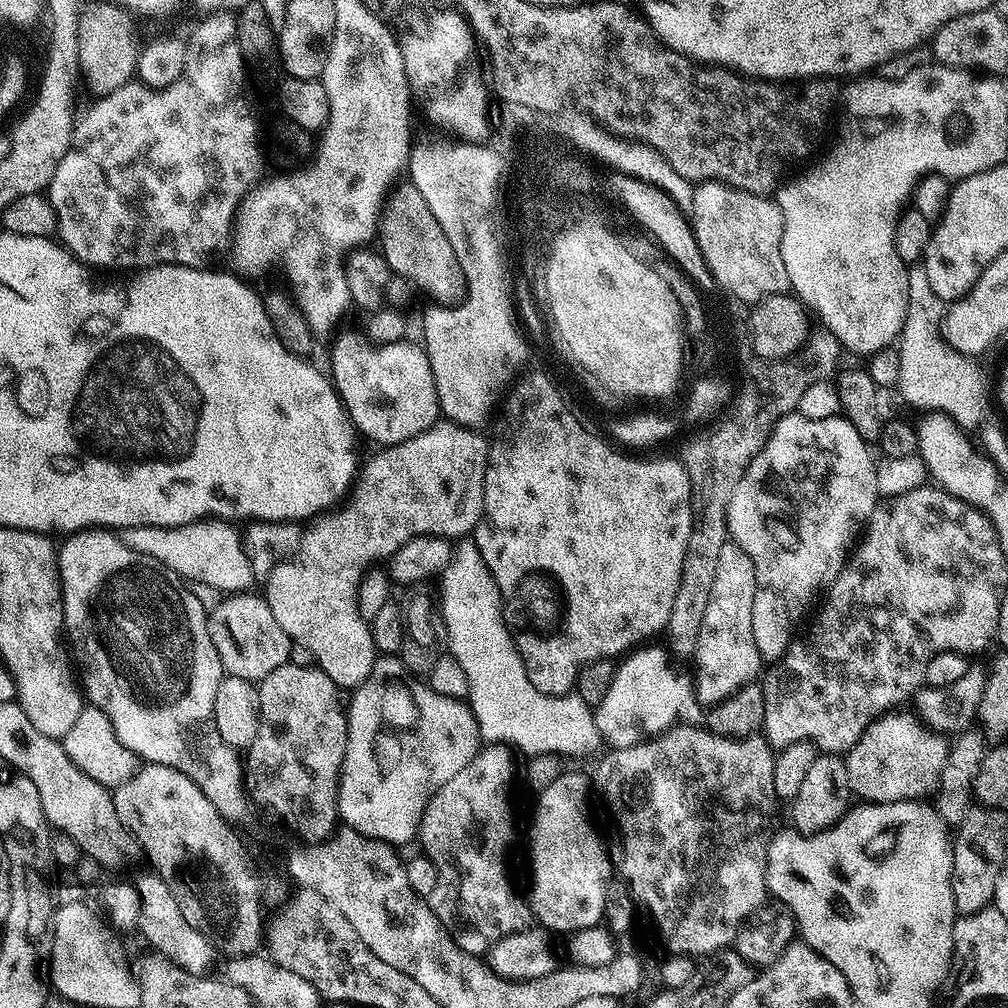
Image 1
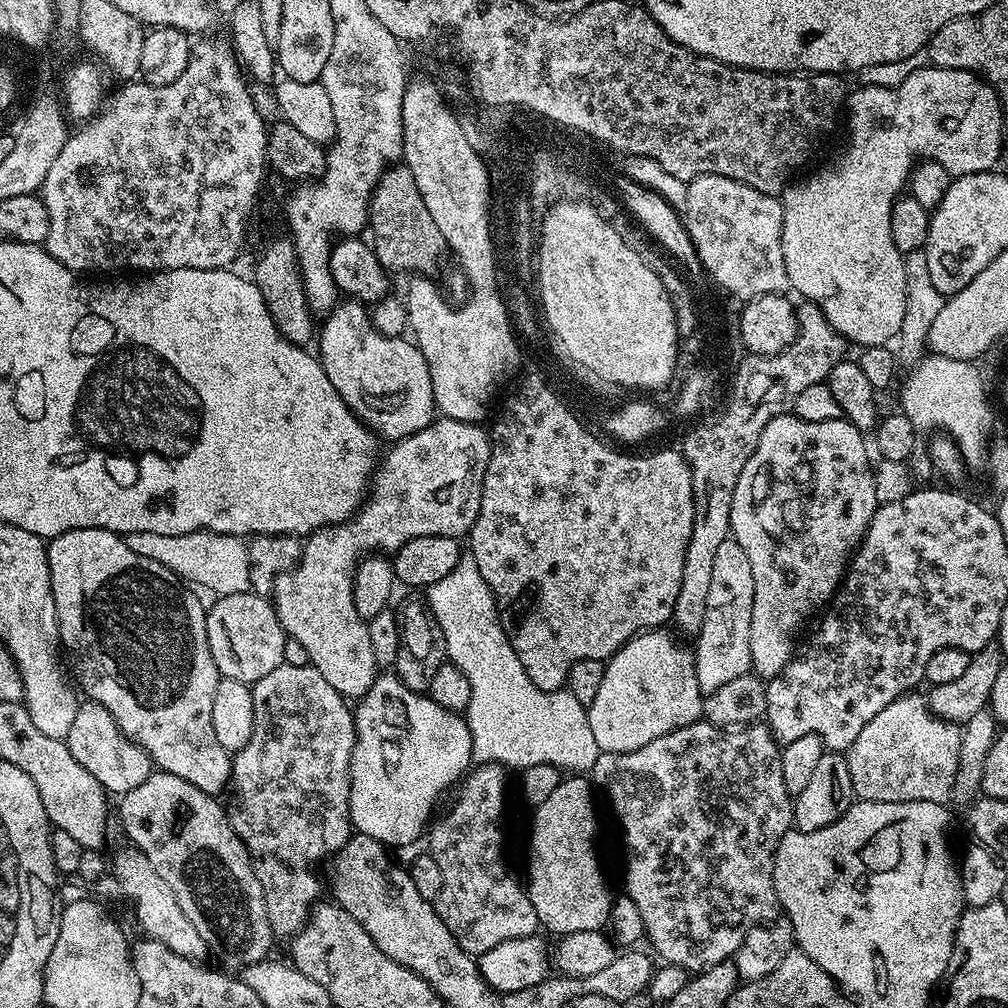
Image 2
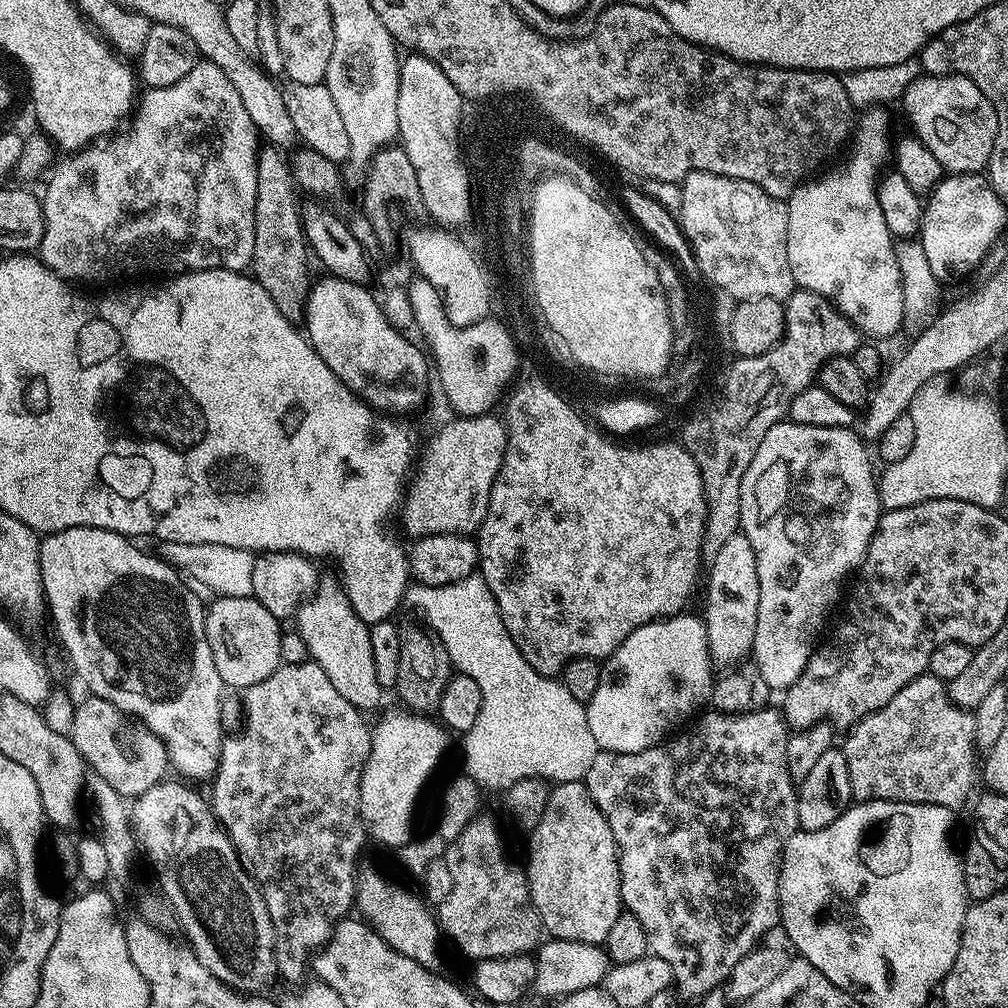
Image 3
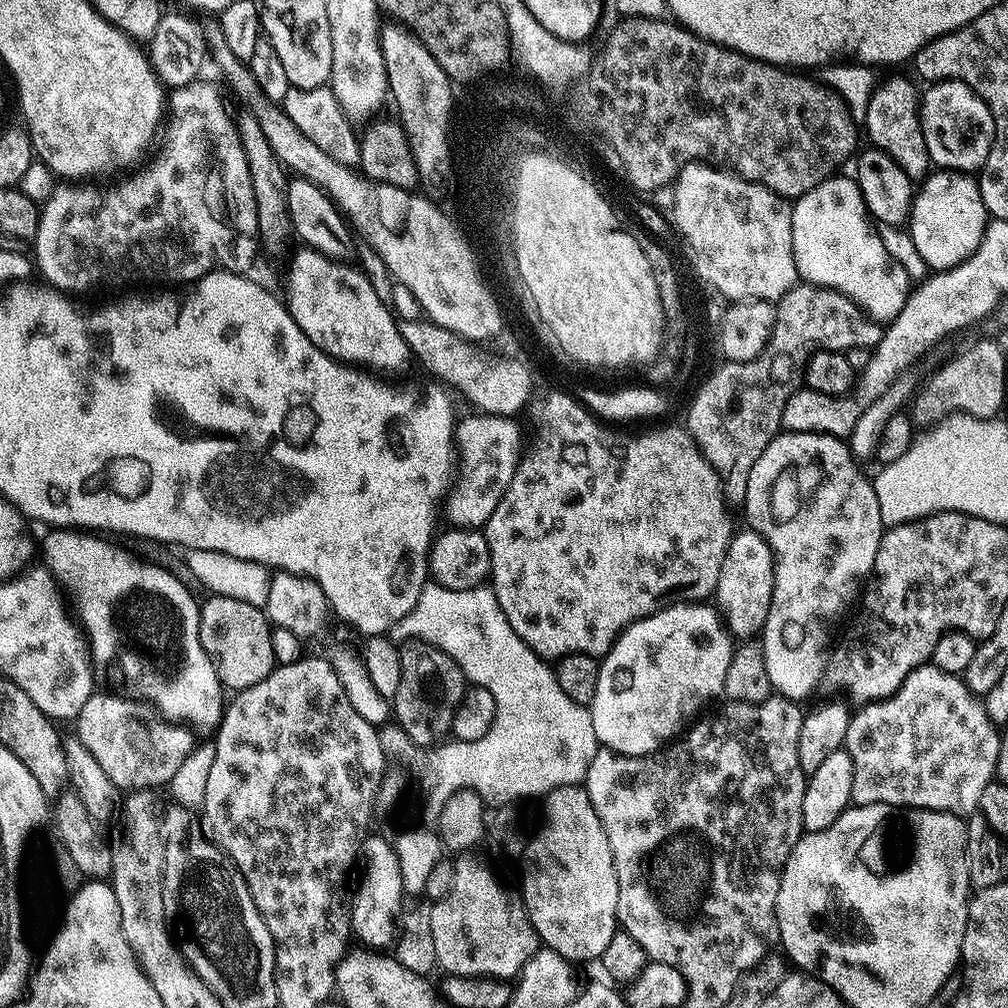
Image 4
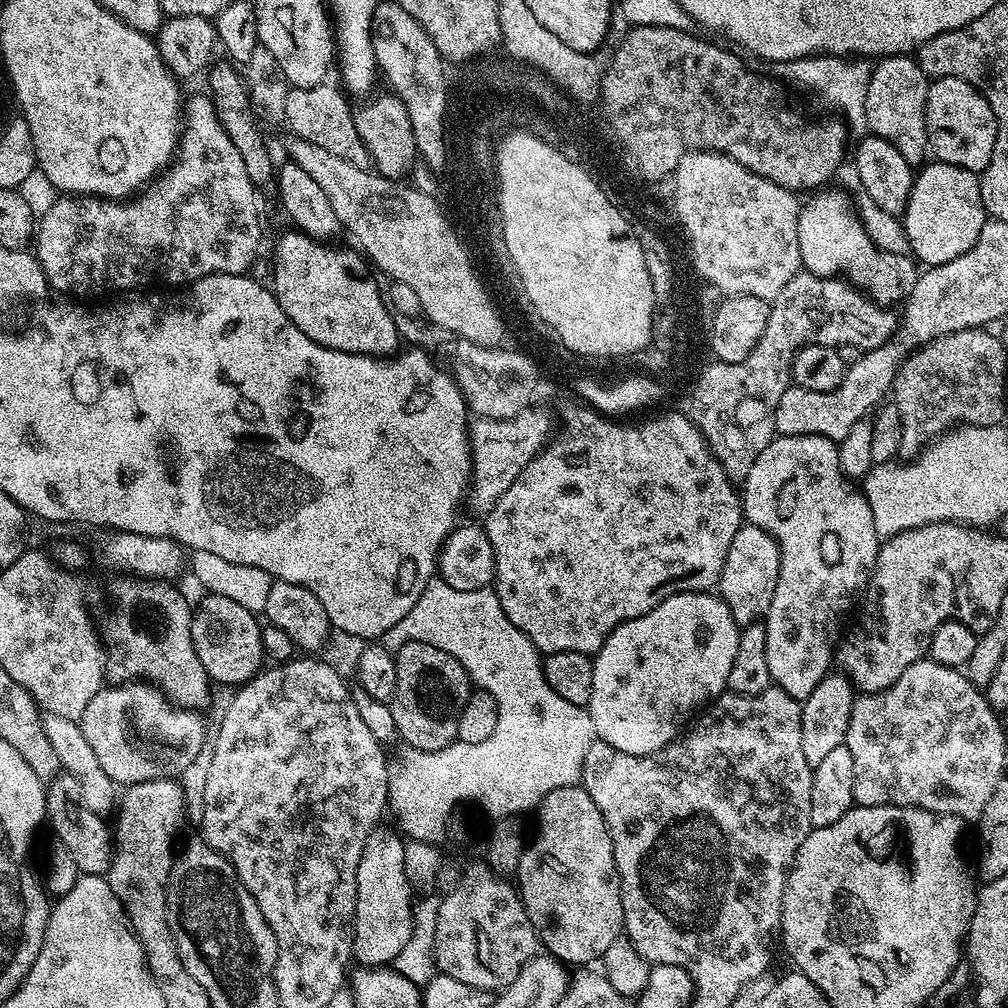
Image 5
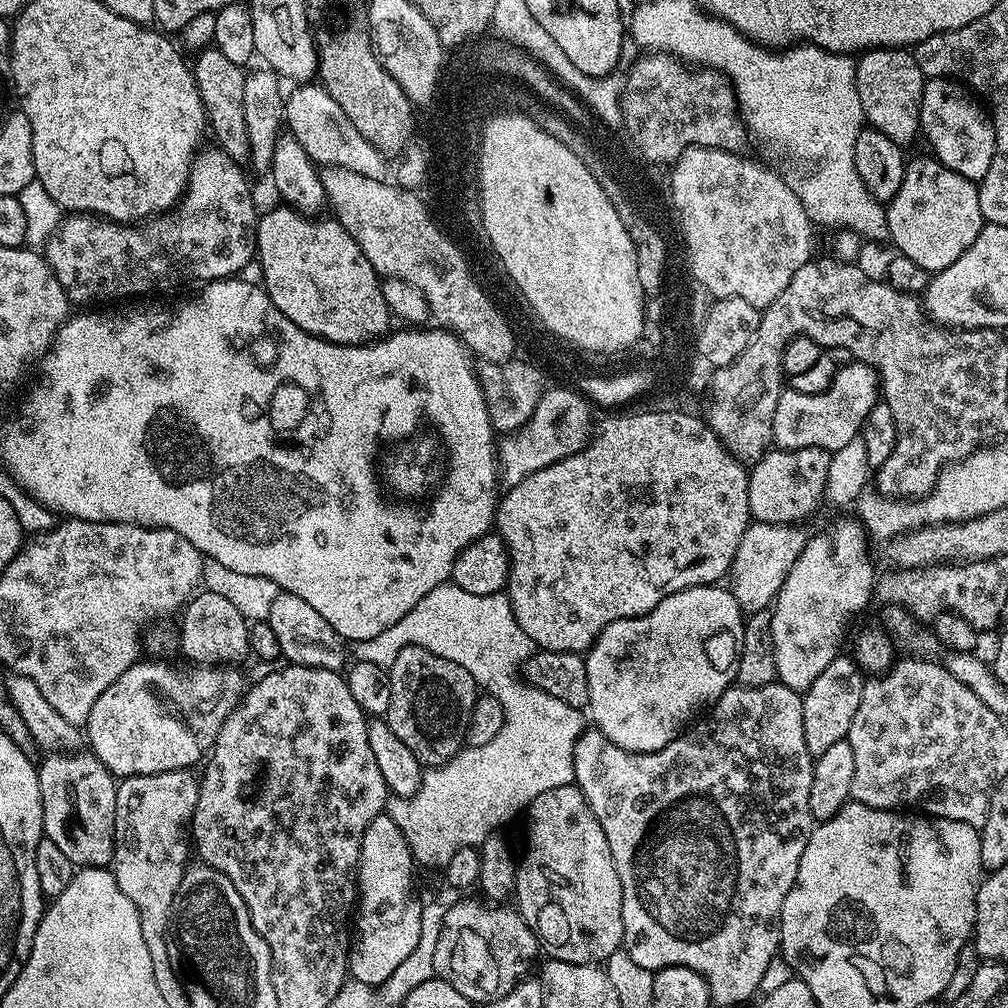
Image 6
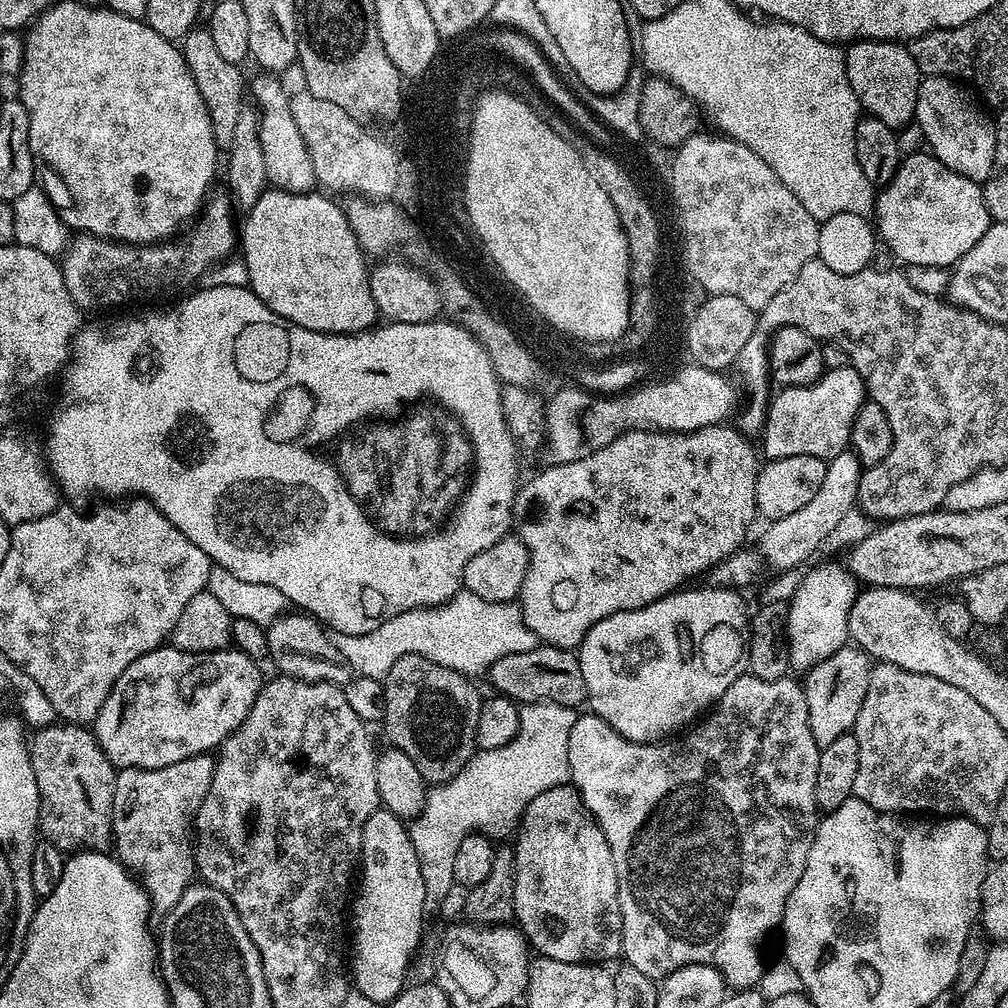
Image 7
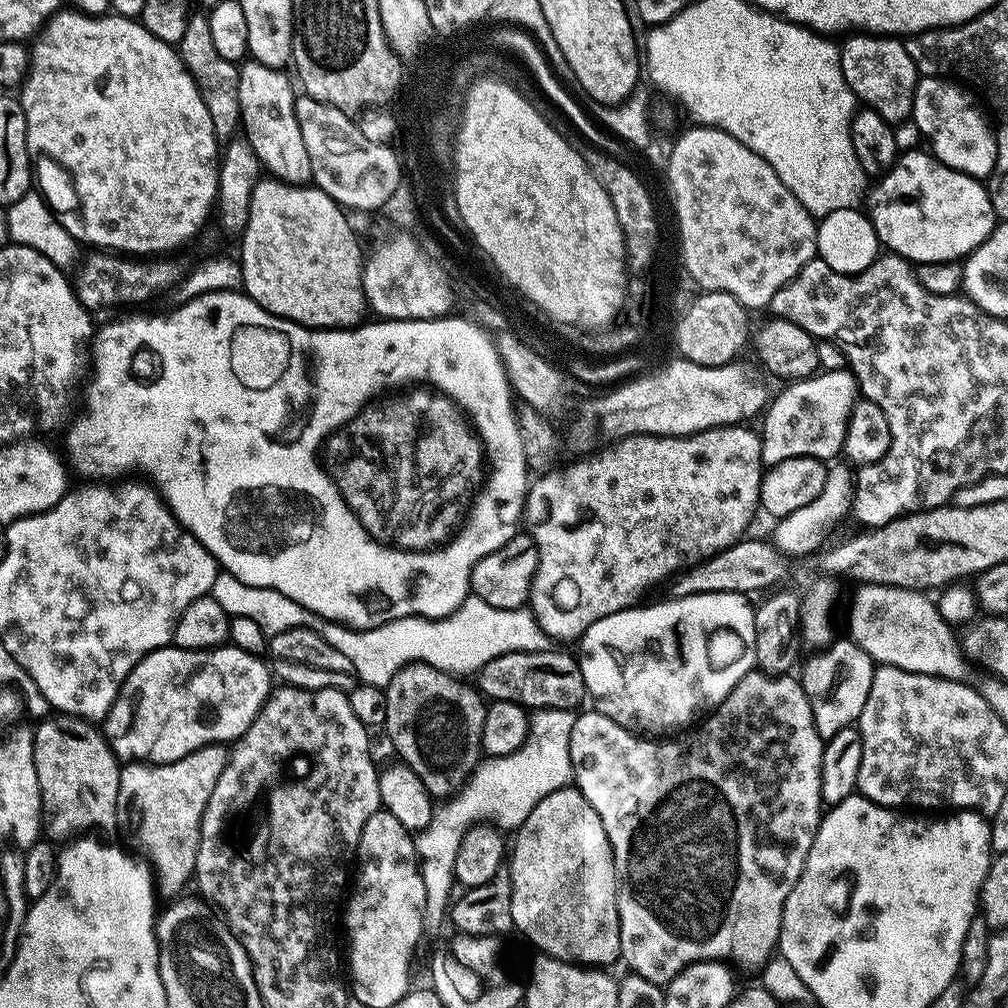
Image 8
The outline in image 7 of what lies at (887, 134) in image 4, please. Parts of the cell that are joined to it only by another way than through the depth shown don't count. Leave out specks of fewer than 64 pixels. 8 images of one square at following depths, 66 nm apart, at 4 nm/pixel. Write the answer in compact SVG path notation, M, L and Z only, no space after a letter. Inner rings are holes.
M857 40L847 45L844 52L846 78L860 99L865 113L901 130L916 119L916 103L922 79L911 51L895 40Z

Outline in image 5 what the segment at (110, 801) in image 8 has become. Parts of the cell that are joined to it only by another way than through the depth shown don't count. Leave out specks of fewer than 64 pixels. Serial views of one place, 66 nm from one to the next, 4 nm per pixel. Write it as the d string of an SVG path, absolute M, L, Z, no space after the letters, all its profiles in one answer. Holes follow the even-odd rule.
M57 775L47 785L46 795L48 798L47 823L49 825L52 823L52 828L56 831L55 839L70 852L70 857L74 858L78 872L85 876L107 877L112 865L114 847L114 832L109 821L82 806L78 782L70 775Z

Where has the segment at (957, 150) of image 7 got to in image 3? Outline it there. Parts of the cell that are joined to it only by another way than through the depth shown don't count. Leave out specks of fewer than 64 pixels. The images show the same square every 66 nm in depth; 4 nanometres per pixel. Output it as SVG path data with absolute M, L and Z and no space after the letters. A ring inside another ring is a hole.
M921 75L904 91L903 104L912 123L911 131L945 170L952 174L980 174L987 169L994 150L994 138L998 134L998 114L996 107L969 76Z

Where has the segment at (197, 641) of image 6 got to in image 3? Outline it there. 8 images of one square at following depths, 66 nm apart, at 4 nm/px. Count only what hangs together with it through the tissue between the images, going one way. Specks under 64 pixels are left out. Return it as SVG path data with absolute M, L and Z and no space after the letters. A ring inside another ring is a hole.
M253 595L246 598L221 596L213 601L212 605L207 605L204 625L220 680L229 689L243 690L270 678L281 665L281 621L276 620L274 614L270 614L270 610L266 610L266 606Z

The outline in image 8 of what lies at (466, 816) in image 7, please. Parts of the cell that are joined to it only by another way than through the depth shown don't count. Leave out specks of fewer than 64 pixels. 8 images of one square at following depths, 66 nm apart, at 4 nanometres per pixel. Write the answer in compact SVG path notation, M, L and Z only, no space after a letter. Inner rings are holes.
M545 708L531 713L528 722L528 737L526 742L514 754L509 756L494 756L481 759L476 765L475 772L471 773L469 780L456 795L435 809L432 820L423 832L415 833L416 855L420 861L422 884L426 886L426 906L424 907L424 931L430 937L436 936L446 926L446 917L450 911L451 887L456 883L454 864L458 858L458 846L468 829L481 822L493 822L504 830L515 830L530 818L530 810L559 788L569 787L573 779L572 763L570 762L570 730L575 722L577 713L563 708Z

